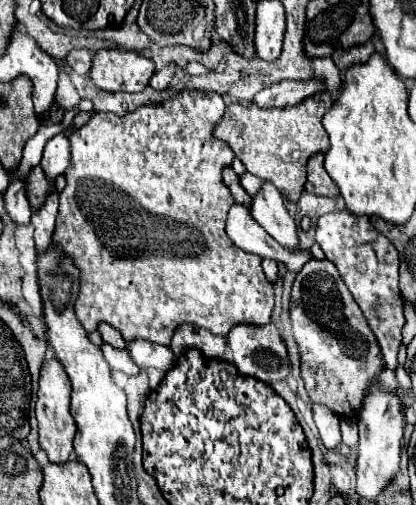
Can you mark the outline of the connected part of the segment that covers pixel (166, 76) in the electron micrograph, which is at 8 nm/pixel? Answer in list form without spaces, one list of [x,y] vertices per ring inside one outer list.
[[[164,67],[164,69],[156,71],[156,73],[152,75],[152,79],[150,79],[150,87],[156,89],[156,91],[164,91],[164,89],[168,89],[170,79],[172,79],[172,71],[174,71],[172,67]]]

